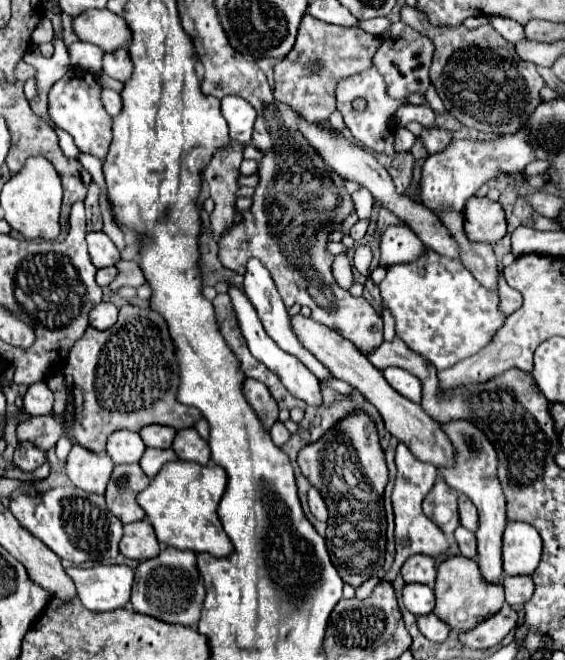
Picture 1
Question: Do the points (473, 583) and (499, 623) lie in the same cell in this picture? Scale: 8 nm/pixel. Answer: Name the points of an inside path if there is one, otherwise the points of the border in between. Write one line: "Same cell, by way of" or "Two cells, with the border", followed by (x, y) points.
Two cells, with the border (457, 634), (467, 632), (480, 624), (480, 622), (490, 618), (490, 616), (494, 616), (494, 614), (497, 614), (502, 609), (505, 603)

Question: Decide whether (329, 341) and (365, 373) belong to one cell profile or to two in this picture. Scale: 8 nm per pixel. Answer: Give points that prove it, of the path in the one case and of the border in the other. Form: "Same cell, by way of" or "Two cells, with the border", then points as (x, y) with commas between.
Same cell, by way of (345, 360)

